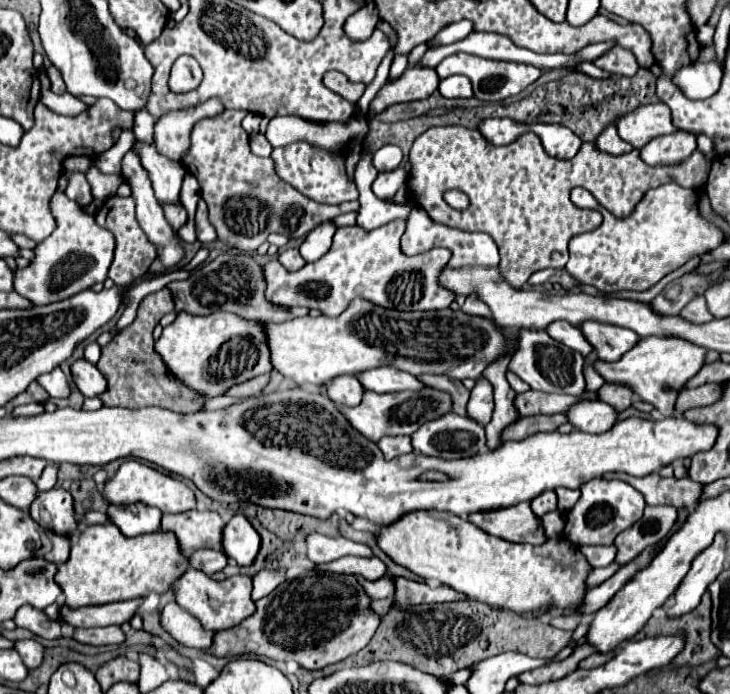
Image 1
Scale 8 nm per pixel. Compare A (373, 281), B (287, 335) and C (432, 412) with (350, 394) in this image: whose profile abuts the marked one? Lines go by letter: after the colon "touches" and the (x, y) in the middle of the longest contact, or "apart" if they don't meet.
A: apart
B: touches (339, 376)
C: touches (355, 405)

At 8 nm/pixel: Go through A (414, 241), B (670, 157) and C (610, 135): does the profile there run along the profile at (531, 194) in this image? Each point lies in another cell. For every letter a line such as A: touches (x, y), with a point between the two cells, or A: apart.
A: touches (461, 229)
B: touches (662, 163)
C: touches (610, 153)

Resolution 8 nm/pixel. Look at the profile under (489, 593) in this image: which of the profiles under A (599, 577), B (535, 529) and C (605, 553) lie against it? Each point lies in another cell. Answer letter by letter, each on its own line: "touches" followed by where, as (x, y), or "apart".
A: touches (585, 578)
B: touches (501, 537)
C: touches (585, 557)

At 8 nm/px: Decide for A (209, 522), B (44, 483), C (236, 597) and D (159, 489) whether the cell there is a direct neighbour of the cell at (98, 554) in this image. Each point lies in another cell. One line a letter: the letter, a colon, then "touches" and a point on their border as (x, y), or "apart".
A: touches (176, 540)
B: apart
C: touches (179, 576)
D: apart

